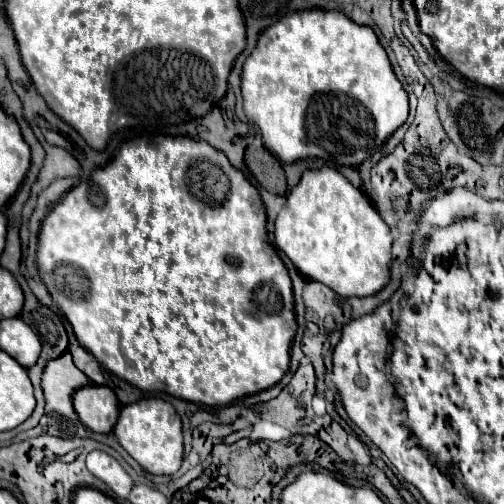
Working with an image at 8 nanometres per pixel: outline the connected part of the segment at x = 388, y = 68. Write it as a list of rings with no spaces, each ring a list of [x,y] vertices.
[[[306,9],[306,11],[294,11],[284,15],[278,23],[274,23],[272,27],[268,27],[260,39],[258,45],[254,47],[254,51],[248,55],[248,59],[244,61],[244,71],[242,71],[242,97],[244,97],[244,111],[246,117],[250,121],[254,121],[260,127],[262,133],[262,141],[268,147],[268,151],[272,151],[282,163],[294,163],[298,159],[308,159],[308,157],[320,157],[326,161],[332,161],[336,165],[348,165],[348,167],[356,167],[362,165],[366,159],[370,159],[374,155],[374,151],[378,147],[382,147],[388,137],[406,121],[408,117],[408,93],[404,91],[402,83],[396,79],[390,59],[384,51],[384,47],[380,45],[376,33],[366,27],[366,25],[358,25],[354,21],[350,21],[344,13],[336,13],[336,11],[322,11],[322,9]]]

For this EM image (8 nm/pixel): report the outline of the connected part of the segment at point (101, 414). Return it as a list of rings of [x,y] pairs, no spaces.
[[[86,385],[74,393],[74,409],[88,429],[110,433],[118,421],[120,403],[110,387]]]

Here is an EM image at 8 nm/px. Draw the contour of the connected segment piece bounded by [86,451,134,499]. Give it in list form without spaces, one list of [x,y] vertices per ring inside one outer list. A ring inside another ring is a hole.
[[[92,451],[86,457],[86,467],[94,477],[104,481],[118,497],[128,497],[134,481],[114,457],[104,451]]]

